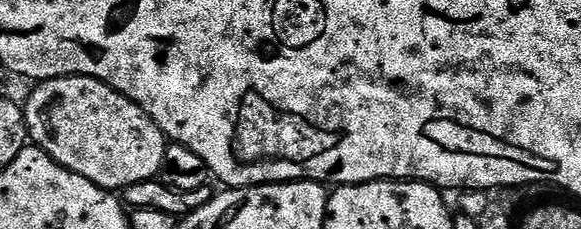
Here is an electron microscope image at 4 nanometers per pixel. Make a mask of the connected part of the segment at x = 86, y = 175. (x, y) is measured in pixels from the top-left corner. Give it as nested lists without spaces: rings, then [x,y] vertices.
[[[56,77],[34,84],[32,88],[29,102],[23,105],[25,126],[29,128],[32,144],[58,161],[64,169],[83,175],[83,179],[110,191],[124,191],[135,183],[152,181],[160,174],[167,138],[131,99],[94,77]]]

